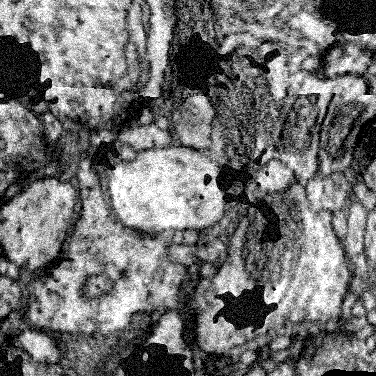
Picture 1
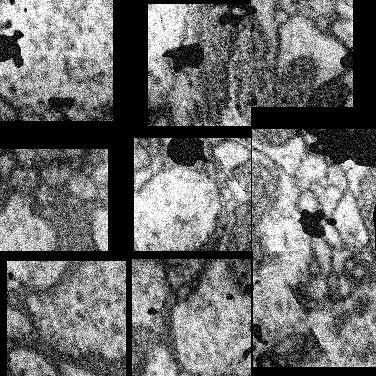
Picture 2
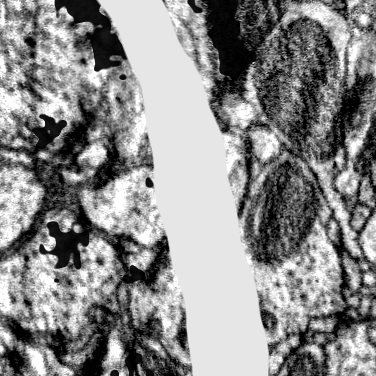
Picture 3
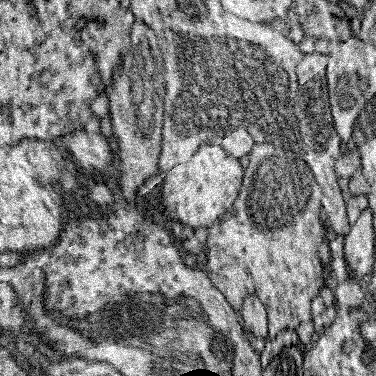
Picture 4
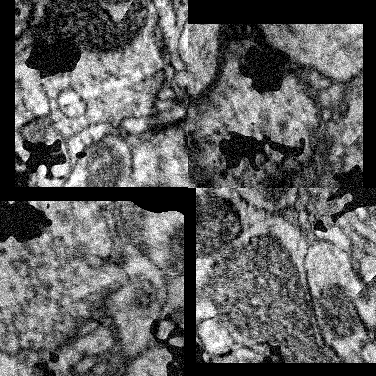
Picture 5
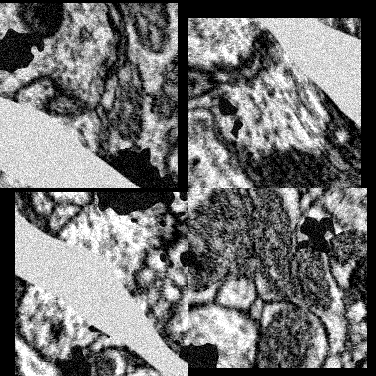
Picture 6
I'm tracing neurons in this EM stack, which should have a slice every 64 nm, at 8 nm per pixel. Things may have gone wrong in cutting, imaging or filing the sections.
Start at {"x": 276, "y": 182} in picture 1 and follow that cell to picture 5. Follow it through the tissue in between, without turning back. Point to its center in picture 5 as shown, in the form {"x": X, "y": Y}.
{"x": 214, "y": 337}

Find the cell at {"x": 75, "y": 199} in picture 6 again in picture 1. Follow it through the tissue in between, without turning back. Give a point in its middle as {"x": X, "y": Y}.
{"x": 172, "y": 189}

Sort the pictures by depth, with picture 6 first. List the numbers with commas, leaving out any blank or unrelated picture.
6, 4, 5, 3, 2, 1

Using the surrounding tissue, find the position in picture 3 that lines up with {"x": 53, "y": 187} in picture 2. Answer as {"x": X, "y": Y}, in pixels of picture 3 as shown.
{"x": 43, "y": 162}

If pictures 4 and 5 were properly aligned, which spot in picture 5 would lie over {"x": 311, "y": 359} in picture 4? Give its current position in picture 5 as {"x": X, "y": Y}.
{"x": 145, "y": 155}

